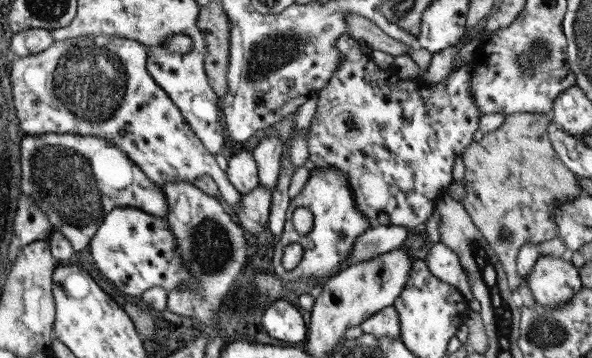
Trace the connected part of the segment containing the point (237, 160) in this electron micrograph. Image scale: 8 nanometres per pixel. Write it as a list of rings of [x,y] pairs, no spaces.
[[[251,145],[241,148],[239,153],[232,155],[228,161],[226,174],[231,185],[239,193],[246,194],[257,189],[260,179]]]

